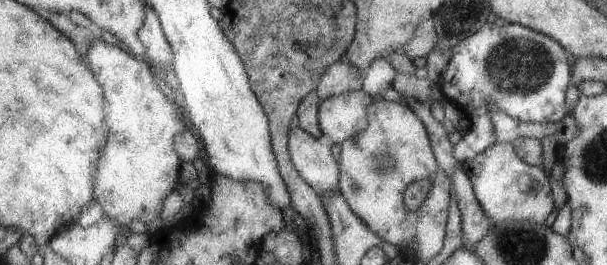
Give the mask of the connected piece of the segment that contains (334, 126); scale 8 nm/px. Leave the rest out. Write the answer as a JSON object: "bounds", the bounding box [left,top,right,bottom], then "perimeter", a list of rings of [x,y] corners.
{"bounds":[317,89,372,145],"perimeter":[[[362,89],[321,100],[317,111],[321,132],[339,145],[357,136],[369,124],[367,110],[372,102],[372,96]]]}

